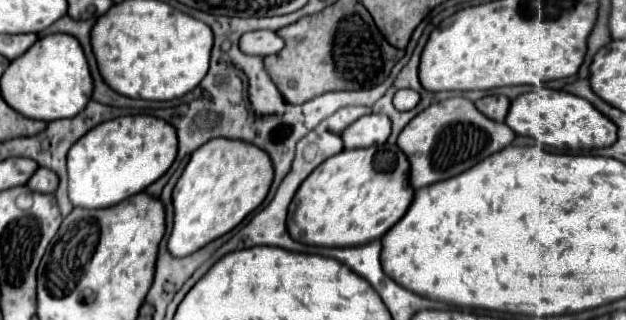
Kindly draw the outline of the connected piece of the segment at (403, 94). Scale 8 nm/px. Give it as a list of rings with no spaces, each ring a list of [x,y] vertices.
[[[397,91],[393,97],[393,105],[395,109],[413,109],[415,103],[419,103],[419,93],[417,91]]]

